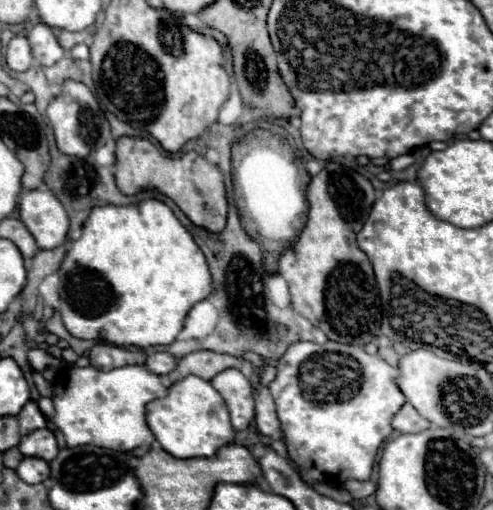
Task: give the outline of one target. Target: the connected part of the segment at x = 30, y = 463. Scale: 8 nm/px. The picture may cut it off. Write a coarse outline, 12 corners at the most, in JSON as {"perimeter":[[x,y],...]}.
{"perimeter":[[23,458],[17,474],[27,484],[49,478],[49,464],[41,458]]}

